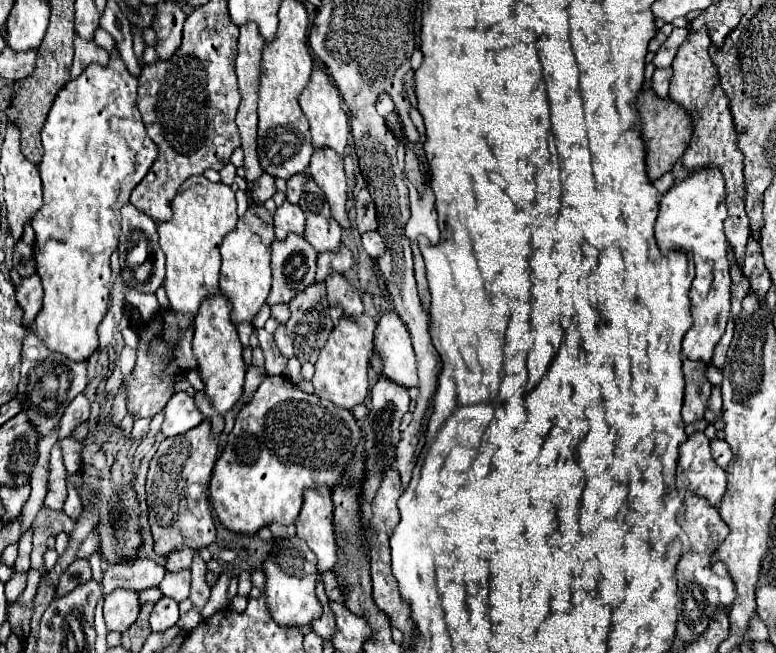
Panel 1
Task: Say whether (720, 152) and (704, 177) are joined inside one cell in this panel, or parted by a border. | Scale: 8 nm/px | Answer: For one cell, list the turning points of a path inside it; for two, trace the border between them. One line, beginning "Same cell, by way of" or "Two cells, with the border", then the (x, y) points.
Two cells, with the border (690, 173), (696, 172), (699, 168), (704, 168), (705, 166), (719, 167), (725, 177), (727, 210)

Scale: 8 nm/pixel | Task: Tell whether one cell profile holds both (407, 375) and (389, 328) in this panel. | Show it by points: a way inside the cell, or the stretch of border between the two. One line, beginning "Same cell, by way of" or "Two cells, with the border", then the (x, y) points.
Same cell, by way of (397, 352)

